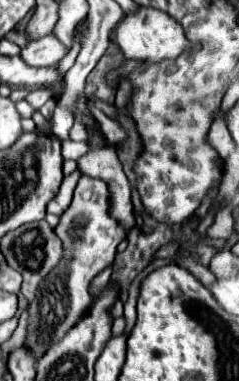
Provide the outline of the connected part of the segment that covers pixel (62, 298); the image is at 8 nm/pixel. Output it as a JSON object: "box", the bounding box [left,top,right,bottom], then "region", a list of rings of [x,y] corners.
{"box":[25,174,127,358],"region":[[[81,174],[77,188],[75,188],[73,202],[61,216],[55,232],[63,242],[65,260],[61,260],[61,268],[57,268],[57,272],[53,272],[53,276],[49,276],[49,280],[45,280],[45,284],[41,284],[41,288],[37,290],[37,300],[33,300],[33,304],[29,304],[29,334],[27,334],[25,344],[29,344],[29,348],[33,348],[35,358],[41,352],[45,352],[45,348],[49,348],[49,344],[53,344],[53,340],[59,340],[85,314],[85,310],[91,302],[91,296],[89,296],[91,280],[95,278],[95,274],[99,274],[103,268],[107,268],[115,260],[117,246],[121,240],[125,240],[125,234],[127,234],[125,226],[111,216],[111,192],[109,192],[107,184],[99,178],[91,178],[89,174]]]}

